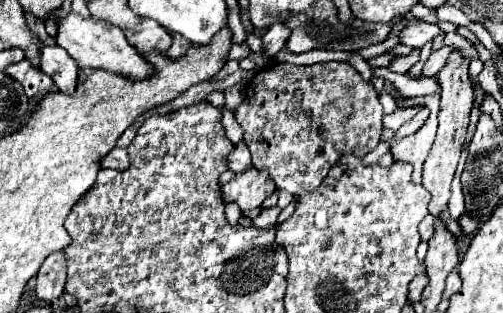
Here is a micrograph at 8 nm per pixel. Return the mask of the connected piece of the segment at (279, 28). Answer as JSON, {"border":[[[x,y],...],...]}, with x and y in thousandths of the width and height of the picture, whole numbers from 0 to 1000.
{"border":[[[559,67],[555,73],[543,73],[539,93],[531,99],[531,112],[523,118],[527,169],[543,182],[571,137],[571,125],[575,125],[575,86],[571,86],[571,73],[567,80]]]}

